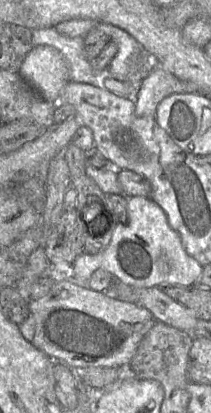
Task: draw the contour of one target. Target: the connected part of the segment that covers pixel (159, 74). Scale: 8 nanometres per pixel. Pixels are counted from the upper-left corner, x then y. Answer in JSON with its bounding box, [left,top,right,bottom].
[136,66,179,117]

